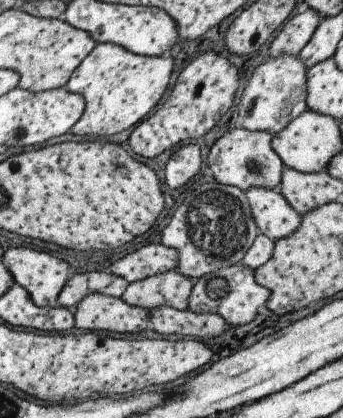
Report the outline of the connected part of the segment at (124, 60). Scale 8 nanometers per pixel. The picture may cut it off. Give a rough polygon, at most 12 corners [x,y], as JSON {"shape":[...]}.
{"shape":[[96,44],[65,86],[86,103],[70,132],[137,125],[171,83],[169,54]]}

